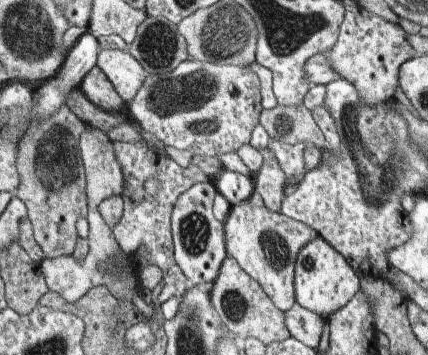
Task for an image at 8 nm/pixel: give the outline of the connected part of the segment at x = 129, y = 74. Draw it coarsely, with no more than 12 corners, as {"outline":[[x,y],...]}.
{"outline":[[129,49],[101,50],[97,65],[127,104],[148,73]]}

